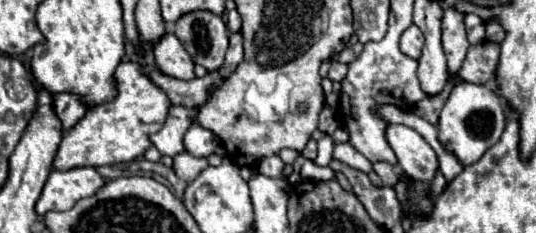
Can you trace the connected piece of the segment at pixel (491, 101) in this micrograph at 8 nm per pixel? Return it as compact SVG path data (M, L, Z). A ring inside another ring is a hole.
M458 82L454 84L450 96L446 98L440 120L438 120L438 134L442 146L452 152L464 166L474 164L484 156L488 148L492 148L506 126L506 110L502 98L488 86L480 84L468 84L468 82Z

